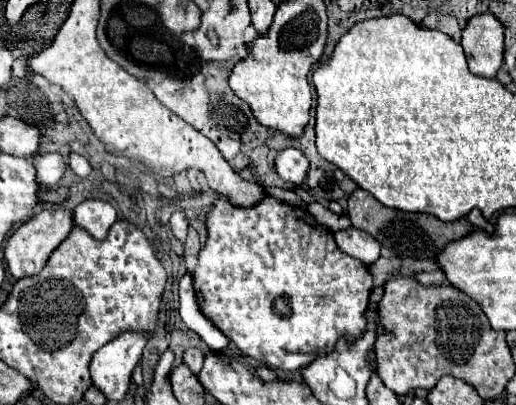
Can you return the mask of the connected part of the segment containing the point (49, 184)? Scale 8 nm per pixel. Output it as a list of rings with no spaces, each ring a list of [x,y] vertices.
[[[59,152],[37,154],[31,158],[31,164],[37,172],[37,184],[45,188],[55,188],[67,170],[67,162]]]

